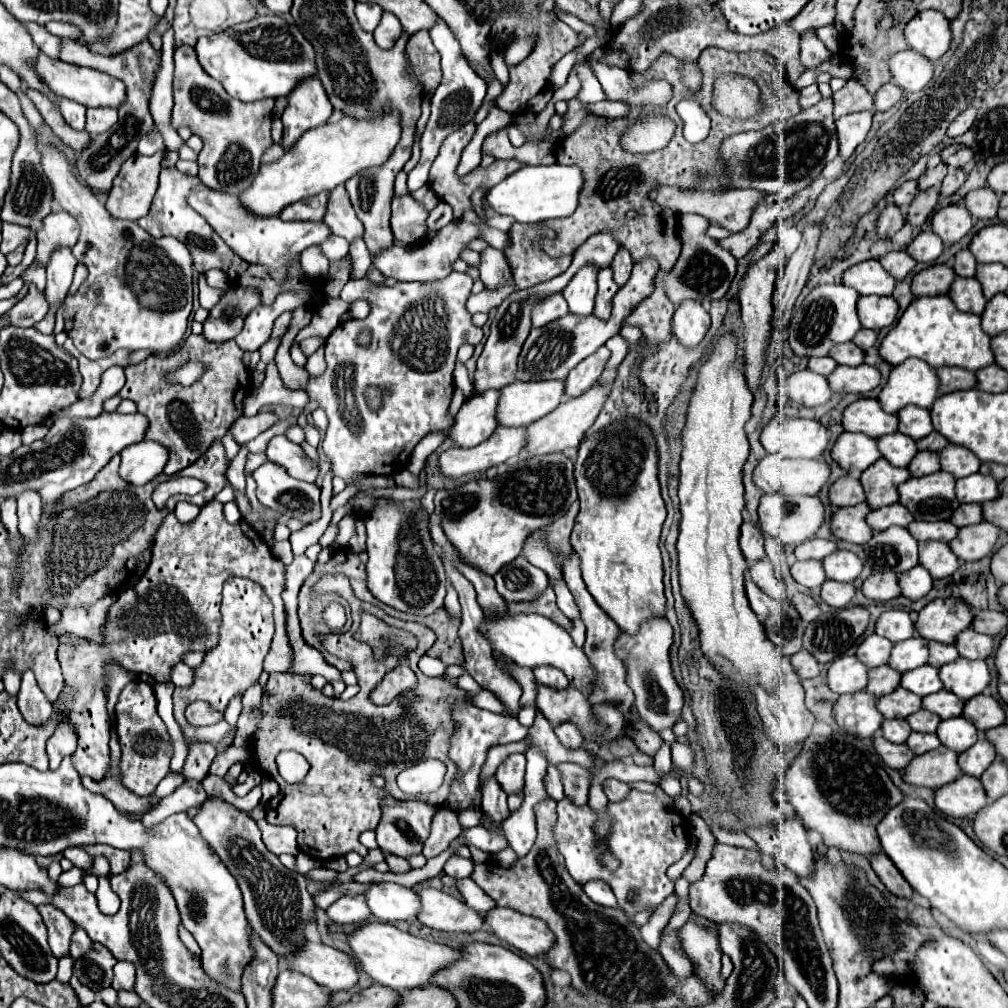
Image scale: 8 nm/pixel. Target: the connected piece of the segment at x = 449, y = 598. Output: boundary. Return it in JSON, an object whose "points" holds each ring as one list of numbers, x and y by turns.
{"points":[[447,582,447,596,445,596,445,608,449,614,453,616,461,616,461,606,459,606,459,600,457,600,457,594,455,594,455,588]]}

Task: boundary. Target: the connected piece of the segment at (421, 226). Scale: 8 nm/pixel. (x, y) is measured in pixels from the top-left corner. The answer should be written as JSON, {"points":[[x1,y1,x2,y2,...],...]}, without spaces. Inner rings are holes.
{"points":[[411,194,395,196,391,206,391,230,393,236,403,244,417,244,427,236,427,216,423,204,419,204]]}

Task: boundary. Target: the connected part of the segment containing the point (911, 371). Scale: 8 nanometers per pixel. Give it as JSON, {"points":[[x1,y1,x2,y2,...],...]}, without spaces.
{"points":[[909,358,907,362,891,368,889,380,879,392,877,400,883,406,883,410,897,414,907,404,931,408,937,396,939,378,935,370,919,358]]}

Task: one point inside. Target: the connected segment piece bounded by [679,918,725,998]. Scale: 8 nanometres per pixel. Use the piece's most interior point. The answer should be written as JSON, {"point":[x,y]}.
{"point":[702,945]}

